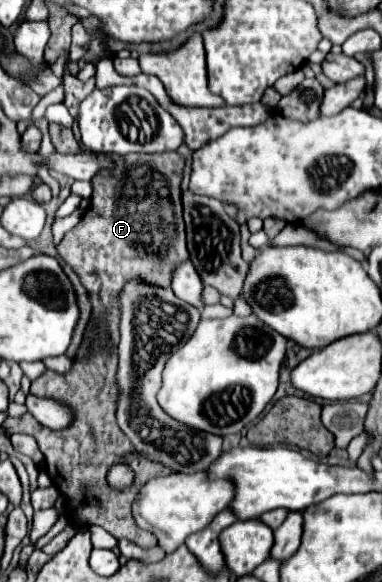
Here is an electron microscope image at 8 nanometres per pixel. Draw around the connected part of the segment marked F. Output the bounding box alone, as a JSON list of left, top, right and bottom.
[30,152,188,548]

